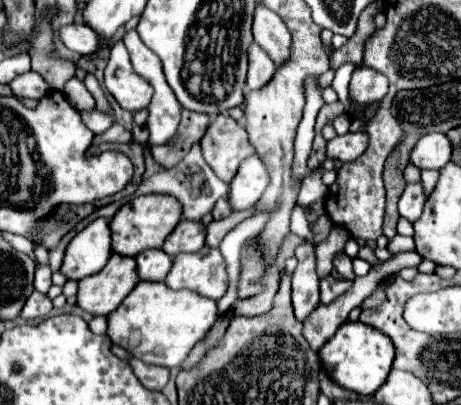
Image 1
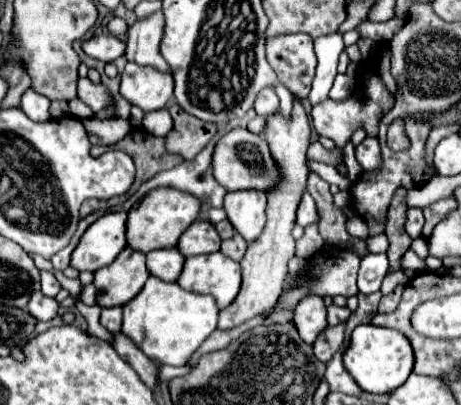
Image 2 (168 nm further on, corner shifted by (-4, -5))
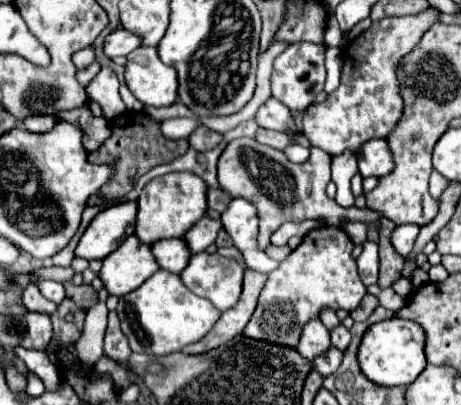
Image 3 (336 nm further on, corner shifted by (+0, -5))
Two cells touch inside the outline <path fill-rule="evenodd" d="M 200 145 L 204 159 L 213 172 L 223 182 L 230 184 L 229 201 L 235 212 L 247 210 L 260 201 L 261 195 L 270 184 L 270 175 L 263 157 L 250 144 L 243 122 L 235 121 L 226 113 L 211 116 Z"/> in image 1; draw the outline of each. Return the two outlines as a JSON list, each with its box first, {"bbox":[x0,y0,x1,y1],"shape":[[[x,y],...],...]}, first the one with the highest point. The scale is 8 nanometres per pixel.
[{"bbox":[200,113,256,184],"shape":[[[226,113],[211,116],[200,145],[207,164],[226,184],[231,183],[242,160],[256,152],[243,122],[235,121]]]},{"bbox":[229,152,270,211],"shape":[[[254,152],[242,160],[237,174],[230,183],[229,201],[236,211],[247,210],[260,201],[270,184],[270,175],[264,159]]]}]

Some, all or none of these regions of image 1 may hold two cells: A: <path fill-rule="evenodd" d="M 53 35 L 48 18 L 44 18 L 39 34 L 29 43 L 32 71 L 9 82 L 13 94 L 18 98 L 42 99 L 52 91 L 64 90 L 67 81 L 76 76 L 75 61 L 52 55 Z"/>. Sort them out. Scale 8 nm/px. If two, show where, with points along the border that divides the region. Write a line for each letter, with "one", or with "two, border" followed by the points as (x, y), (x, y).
A: two, border (32, 71), (36, 71), (52, 90)

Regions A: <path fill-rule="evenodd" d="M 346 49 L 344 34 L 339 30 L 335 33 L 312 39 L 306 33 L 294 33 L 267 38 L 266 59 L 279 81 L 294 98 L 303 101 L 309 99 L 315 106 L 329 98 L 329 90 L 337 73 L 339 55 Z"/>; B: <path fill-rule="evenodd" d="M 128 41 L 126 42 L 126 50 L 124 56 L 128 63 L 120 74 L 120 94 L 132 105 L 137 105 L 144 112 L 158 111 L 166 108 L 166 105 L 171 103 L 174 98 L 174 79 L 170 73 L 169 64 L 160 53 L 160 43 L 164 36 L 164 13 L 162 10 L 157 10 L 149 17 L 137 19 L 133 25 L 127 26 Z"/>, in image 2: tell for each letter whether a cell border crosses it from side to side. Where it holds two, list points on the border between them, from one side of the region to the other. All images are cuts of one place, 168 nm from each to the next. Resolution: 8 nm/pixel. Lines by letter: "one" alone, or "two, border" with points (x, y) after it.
A: two, border (314, 39), (313, 52), (317, 63), (310, 90), (306, 97)
B: two, border (128, 62), (151, 65), (159, 71), (169, 72)

